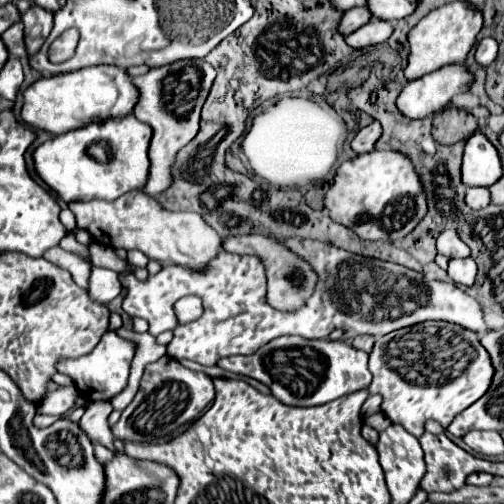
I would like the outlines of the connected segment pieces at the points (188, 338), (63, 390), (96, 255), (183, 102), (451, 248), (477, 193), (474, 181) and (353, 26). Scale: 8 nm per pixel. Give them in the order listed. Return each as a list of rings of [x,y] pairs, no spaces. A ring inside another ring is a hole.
[[[289,238],[285,240],[285,246],[289,246],[293,252],[297,252],[301,258],[305,258],[319,274],[319,286],[315,290],[315,294],[307,300],[307,304],[291,314],[279,312],[275,308],[271,308],[269,304],[265,304],[265,270],[259,258],[255,256],[237,256],[237,254],[219,254],[211,266],[205,272],[193,272],[189,268],[183,266],[175,266],[175,264],[165,264],[161,268],[159,274],[149,276],[147,282],[137,280],[133,274],[119,274],[121,278],[121,286],[127,290],[125,298],[123,298],[123,310],[129,316],[139,316],[143,320],[149,322],[149,334],[157,336],[165,330],[173,332],[173,340],[167,346],[167,354],[173,356],[175,360],[181,358],[189,358],[193,362],[199,362],[203,366],[213,366],[219,358],[223,356],[233,356],[233,354],[253,354],[255,350],[259,350],[263,344],[267,344],[269,340],[277,338],[277,336],[287,336],[287,334],[297,334],[303,338],[327,338],[335,328],[341,328],[345,334],[345,340],[353,340],[359,334],[371,334],[375,338],[389,334],[393,330],[405,328],[405,326],[413,326],[425,320],[445,320],[445,322],[453,322],[459,324],[467,330],[477,332],[479,336],[487,334],[491,328],[485,324],[483,320],[483,312],[481,306],[469,296],[465,294],[459,286],[451,284],[451,282],[427,282],[425,276],[421,272],[413,272],[401,264],[393,264],[393,262],[383,262],[383,260],[375,260],[375,258],[365,258],[359,254],[349,254],[347,250],[335,248],[331,244],[325,242],[317,242],[317,240],[301,240],[301,238]],[[345,284],[349,284],[351,292],[353,292],[353,308],[351,308],[351,300],[343,300],[343,296],[337,292],[337,288],[343,288]],[[195,294],[203,300],[203,314],[199,320],[189,322],[189,324],[179,324],[175,318],[175,310],[173,304],[183,298]]]
[[[61,386],[57,390],[47,392],[47,396],[45,396],[43,404],[37,408],[37,412],[43,412],[43,414],[65,414],[65,412],[75,408],[75,398],[77,398],[75,386]]]
[[[89,246],[91,250],[91,264],[101,268],[111,268],[115,272],[135,272],[135,266],[115,256],[115,252],[109,246]]]
[[[199,58],[151,68],[147,74],[133,78],[133,84],[139,90],[139,100],[133,108],[133,114],[153,128],[153,138],[149,146],[151,170],[147,186],[143,188],[143,192],[151,198],[161,194],[171,184],[171,164],[175,162],[175,154],[195,138],[199,130],[199,112],[211,90],[215,74],[215,68],[207,60]]]
[[[443,230],[437,238],[437,250],[447,258],[467,258],[471,252],[457,230]]]
[[[467,188],[465,204],[471,210],[481,210],[489,206],[489,190],[487,188]]]
[[[475,132],[465,140],[461,158],[461,182],[465,186],[491,186],[503,176],[495,146]]]
[[[351,8],[341,16],[341,22],[337,24],[337,32],[347,36],[367,22],[371,22],[371,14],[369,14],[367,8]]]

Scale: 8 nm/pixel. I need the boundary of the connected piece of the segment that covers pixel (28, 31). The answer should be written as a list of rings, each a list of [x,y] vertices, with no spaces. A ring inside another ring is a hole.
[[[31,6],[25,14],[23,14],[23,24],[25,24],[25,46],[27,52],[33,56],[37,50],[41,50],[43,42],[47,40],[51,28],[53,28],[53,14],[39,8],[39,6]]]

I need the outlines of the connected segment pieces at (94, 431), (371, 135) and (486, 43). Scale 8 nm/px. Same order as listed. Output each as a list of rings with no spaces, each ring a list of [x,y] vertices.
[[[109,401],[87,402],[85,404],[85,412],[79,426],[85,430],[85,434],[93,440],[99,442],[103,446],[107,446],[109,450],[115,452],[115,436],[111,432],[111,426],[107,424],[107,418],[111,414],[111,404]]]
[[[371,122],[371,124],[365,126],[363,130],[359,130],[359,132],[355,134],[355,138],[351,140],[353,152],[361,154],[361,152],[373,150],[373,144],[377,142],[379,136],[381,136],[381,126],[377,126],[377,122]]]
[[[483,38],[475,50],[475,62],[479,66],[489,66],[497,58],[497,42],[493,38]]]

